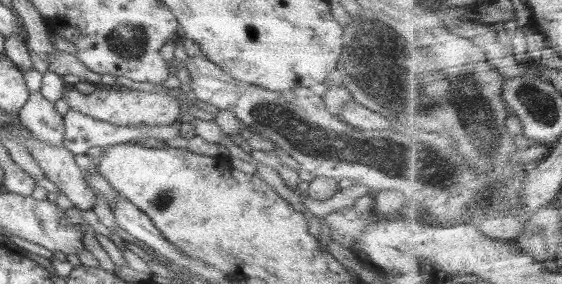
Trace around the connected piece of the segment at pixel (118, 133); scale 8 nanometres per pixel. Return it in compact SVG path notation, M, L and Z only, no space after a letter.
M72 108L66 109L64 121L65 148L73 154L86 154L90 147L115 146L128 144L129 141L145 138L176 139L180 136L178 125L130 125L120 127L118 125L102 122L101 120L82 115Z

